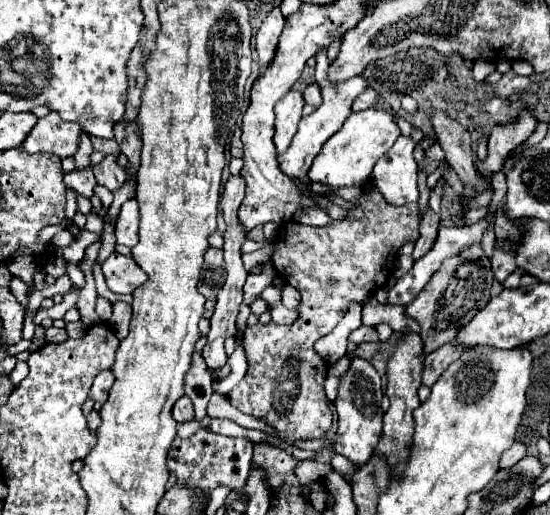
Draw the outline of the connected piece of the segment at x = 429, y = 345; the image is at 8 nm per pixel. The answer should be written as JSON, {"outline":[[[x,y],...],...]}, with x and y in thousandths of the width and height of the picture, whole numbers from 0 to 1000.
{"outline":[[[860,474],[856,482],[842,485],[827,501],[809,505],[802,524],[787,532],[787,540],[762,567],[762,575],[736,594],[736,614],[758,621],[765,633],[769,687],[791,683],[805,668],[827,660],[835,637],[849,633],[860,621],[860,614],[871,602],[878,602],[882,590],[889,586],[893,548],[896,548],[893,513],[871,474]]]}

